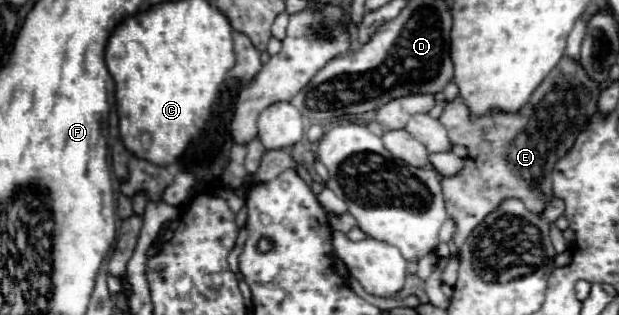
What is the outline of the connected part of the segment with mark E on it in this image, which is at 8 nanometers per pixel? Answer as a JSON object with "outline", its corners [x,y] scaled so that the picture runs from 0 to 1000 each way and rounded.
{"outline":[[[908,184],[837,356],[788,349],[766,375],[743,305],[721,324],[711,387],[717,387],[733,457],[750,457],[759,476],[750,540],[730,565],[714,565],[721,667],[737,705],[737,781],[746,781],[750,756],[814,629],[840,629],[863,679],[879,667],[895,629],[889,540],[924,470],[931,425],[953,387],[966,298],[966,273],[937,222],[937,203]]]}

